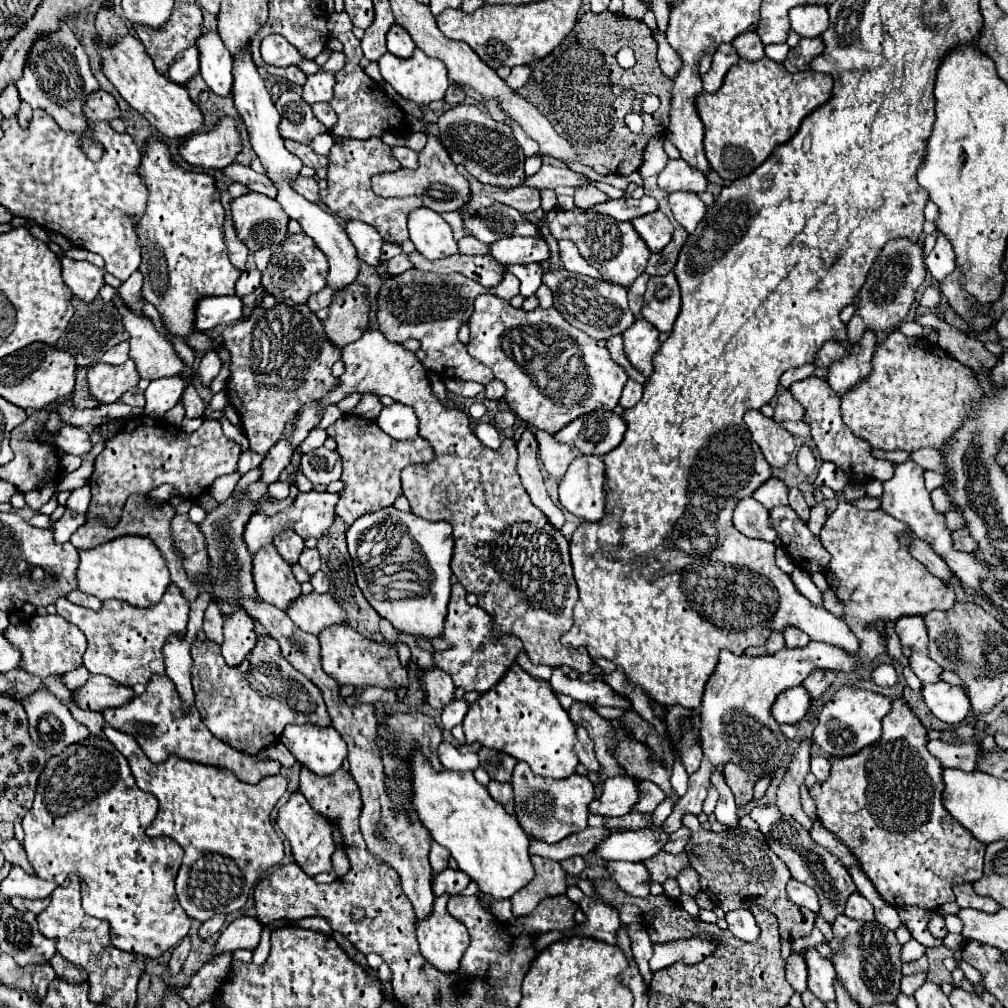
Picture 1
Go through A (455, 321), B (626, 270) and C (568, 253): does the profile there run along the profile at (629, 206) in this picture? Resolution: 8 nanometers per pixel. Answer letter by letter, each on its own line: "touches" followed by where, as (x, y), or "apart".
A: apart
B: touches (610, 216)
C: apart

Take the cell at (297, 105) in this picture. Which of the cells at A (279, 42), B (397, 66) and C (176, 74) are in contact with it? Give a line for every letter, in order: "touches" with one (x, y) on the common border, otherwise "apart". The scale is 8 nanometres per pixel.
A: apart
B: apart
C: apart

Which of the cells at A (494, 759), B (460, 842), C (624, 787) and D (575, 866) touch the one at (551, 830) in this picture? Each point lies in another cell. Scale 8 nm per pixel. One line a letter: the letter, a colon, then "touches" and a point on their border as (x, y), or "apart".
A: touches (512, 771)
B: touches (520, 827)
C: touches (589, 804)
D: apart

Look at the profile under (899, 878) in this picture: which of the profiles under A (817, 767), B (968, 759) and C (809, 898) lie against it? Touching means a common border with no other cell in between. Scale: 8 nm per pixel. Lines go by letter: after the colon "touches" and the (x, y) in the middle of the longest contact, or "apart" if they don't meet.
A: touches (829, 771)
B: touches (934, 755)
C: apart

